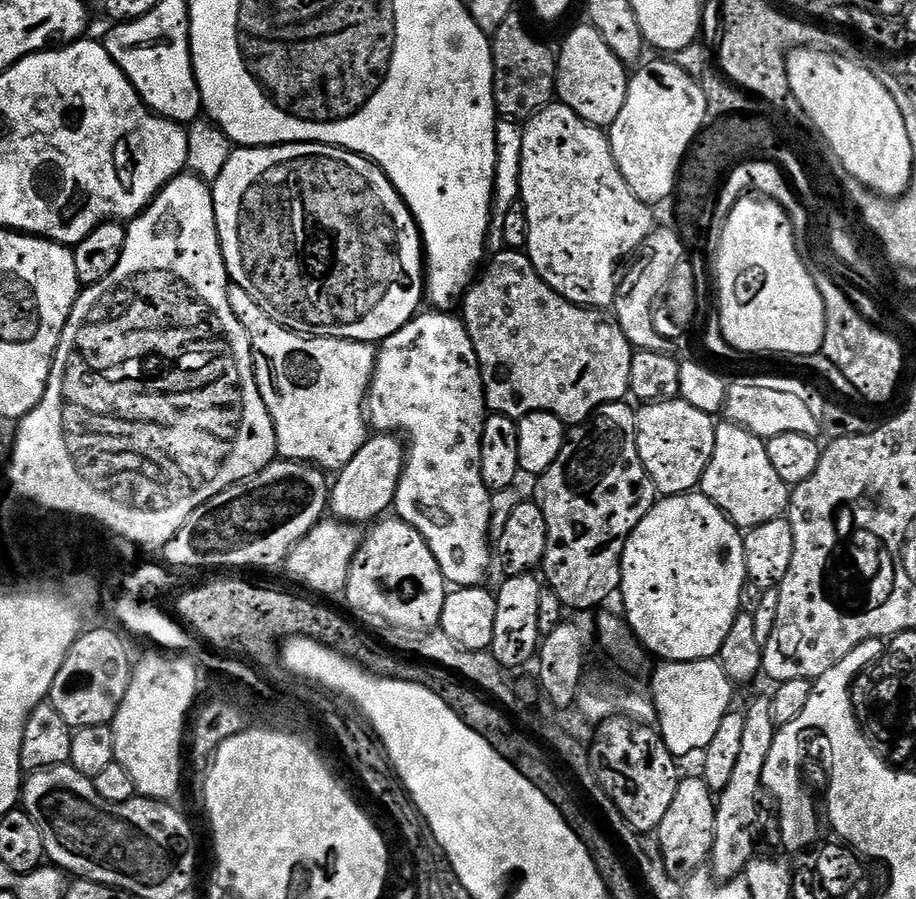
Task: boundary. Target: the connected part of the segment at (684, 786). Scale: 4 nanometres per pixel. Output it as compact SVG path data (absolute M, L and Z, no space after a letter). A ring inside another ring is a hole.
M685 775L681 779L678 790L674 794L674 802L670 802L670 810L666 810L666 818L662 818L658 829L658 843L660 853L666 862L666 870L670 878L684 882L693 872L701 866L709 863L714 846L714 822L716 821L717 801L714 799L714 793L708 789L706 782L699 775Z

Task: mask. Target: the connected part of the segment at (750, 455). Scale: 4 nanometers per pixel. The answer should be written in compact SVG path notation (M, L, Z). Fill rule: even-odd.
M720 422L714 434L714 454L700 479L699 491L718 506L741 530L774 522L788 511L790 486L778 478L765 441L737 424Z

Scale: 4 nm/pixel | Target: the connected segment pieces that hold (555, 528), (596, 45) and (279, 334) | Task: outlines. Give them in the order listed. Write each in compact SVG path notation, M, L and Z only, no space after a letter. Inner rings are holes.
M628 402L603 404L603 406L596 412L593 412L583 424L575 425L575 427L567 433L558 458L554 458L554 466L550 466L550 470L546 470L543 476L539 477L538 484L540 484L540 489L537 490L537 497L535 496L535 499L538 501L542 514L546 518L546 530L548 531L548 545L546 546L546 554L544 555L542 565L542 573L544 572L545 576L543 576L543 579L546 581L547 587L552 588L554 594L558 594L558 598L563 602L565 609L572 610L572 608L577 608L580 612L586 611L587 608L597 607L596 609L599 609L601 606L604 606L599 606L599 604L606 603L611 596L615 597L620 591L620 555L624 553L624 545L621 541L635 530L638 526L638 522L642 522L642 518L646 518L646 514L658 500L657 490L653 486L647 470L642 466L642 458L638 458L638 446L636 445L636 414L633 405Z
M583 22L564 40L560 52L556 56L556 96L559 103L566 105L578 118L598 129L611 128L614 118L626 106L626 90L628 89L629 69L620 60L610 46L593 28L591 23Z
M229 283L228 297L234 314L248 331L252 347L252 365L256 371L256 385L266 402L270 418L276 427L276 451L279 459L302 460L315 464L321 470L335 474L345 468L358 454L370 435L366 423L368 387L376 369L376 344L363 344L357 340L335 340L329 336L302 336L274 322L242 290L242 286Z

